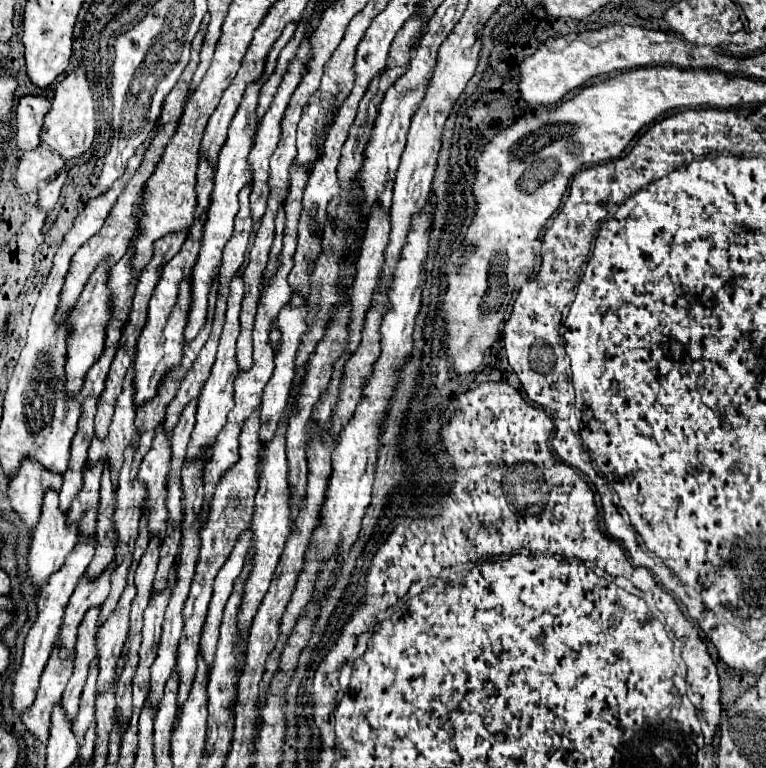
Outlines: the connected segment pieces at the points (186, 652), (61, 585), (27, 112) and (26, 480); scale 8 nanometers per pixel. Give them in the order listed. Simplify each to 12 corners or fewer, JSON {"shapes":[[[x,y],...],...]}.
{"shapes":[[[259,411],[239,435],[239,463],[223,475],[201,529],[201,553],[175,671],[179,721],[195,677],[199,635],[235,535],[251,523]],[[81,537],[37,597],[11,707],[31,707],[67,601],[95,547]],[[25,95],[15,107],[17,147],[35,149],[47,95]],[[27,459],[7,497],[27,531],[39,521],[45,491],[61,475]]]}

